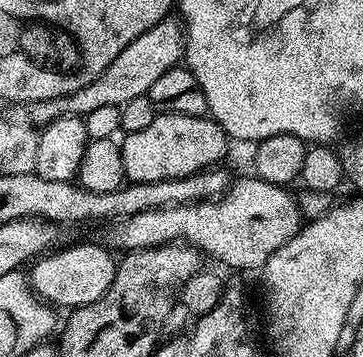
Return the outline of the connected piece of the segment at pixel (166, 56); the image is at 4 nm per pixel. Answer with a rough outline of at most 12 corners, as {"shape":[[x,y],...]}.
{"shape":[[168,17],[85,89],[30,104],[32,124],[120,107],[184,58],[185,28]]}

